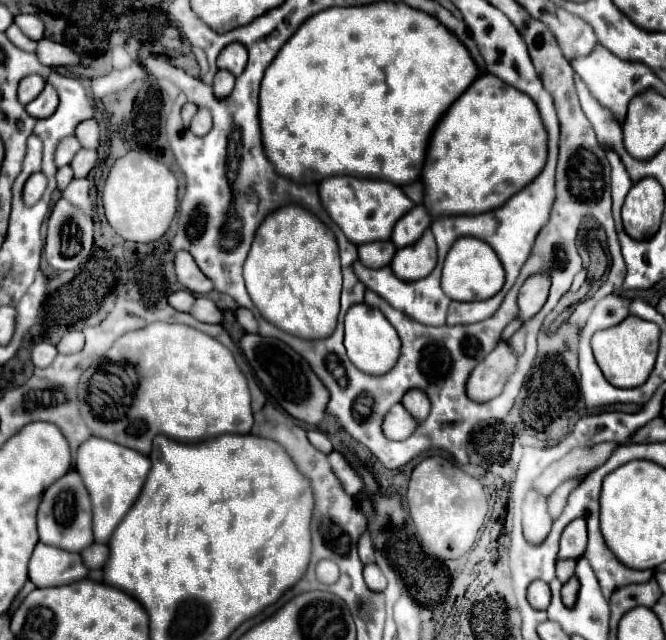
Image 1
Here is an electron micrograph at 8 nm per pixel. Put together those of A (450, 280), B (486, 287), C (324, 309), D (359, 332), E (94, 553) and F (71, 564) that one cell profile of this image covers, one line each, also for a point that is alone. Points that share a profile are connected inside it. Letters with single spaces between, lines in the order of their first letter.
A B
C
D
E
F

